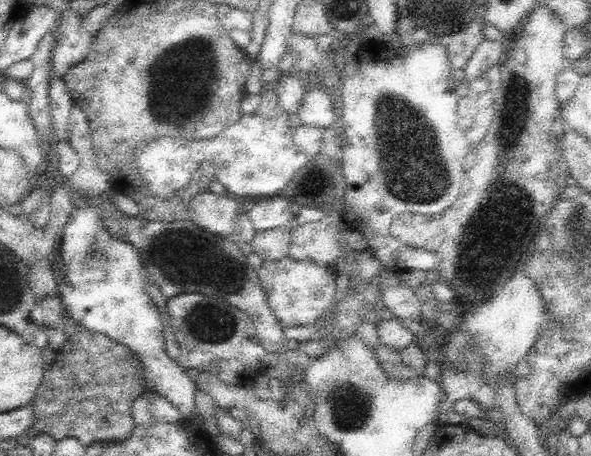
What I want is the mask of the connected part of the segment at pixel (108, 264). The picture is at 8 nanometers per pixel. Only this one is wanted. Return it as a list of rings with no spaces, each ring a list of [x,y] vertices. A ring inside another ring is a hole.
[[[90,208],[73,211],[63,229],[59,231],[59,237],[49,256],[56,276],[56,292],[59,293],[62,306],[69,316],[85,329],[99,331],[113,341],[127,346],[143,365],[144,388],[157,392],[179,410],[183,419],[190,419],[195,411],[194,393],[197,386],[195,381],[185,374],[186,370],[165,352],[163,341],[165,321],[161,319],[161,312],[157,310],[157,306],[145,290],[149,276],[143,269],[138,251],[129,243],[115,239],[103,225],[99,212]]]

